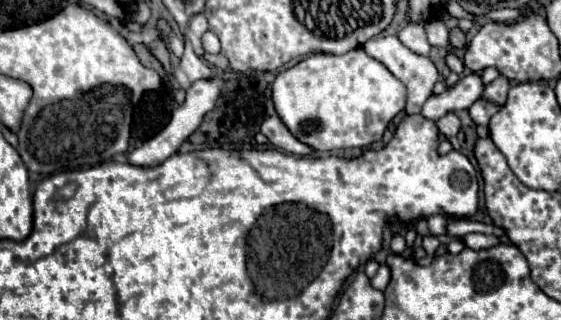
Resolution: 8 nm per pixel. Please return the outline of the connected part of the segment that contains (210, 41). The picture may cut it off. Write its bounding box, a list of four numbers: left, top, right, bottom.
[202,31,220,53]

